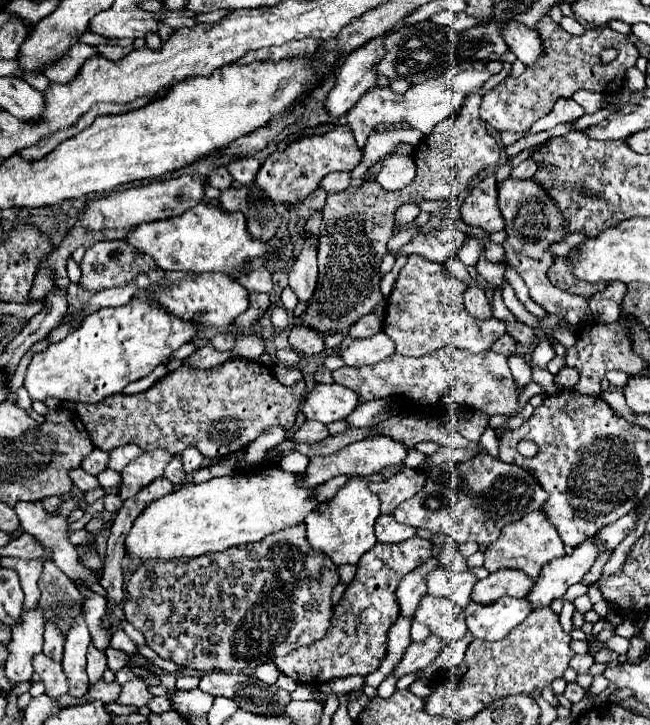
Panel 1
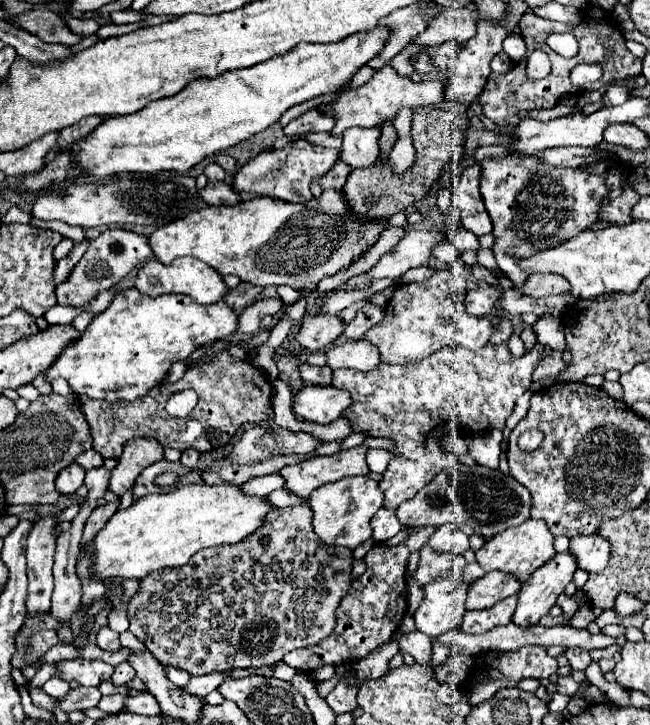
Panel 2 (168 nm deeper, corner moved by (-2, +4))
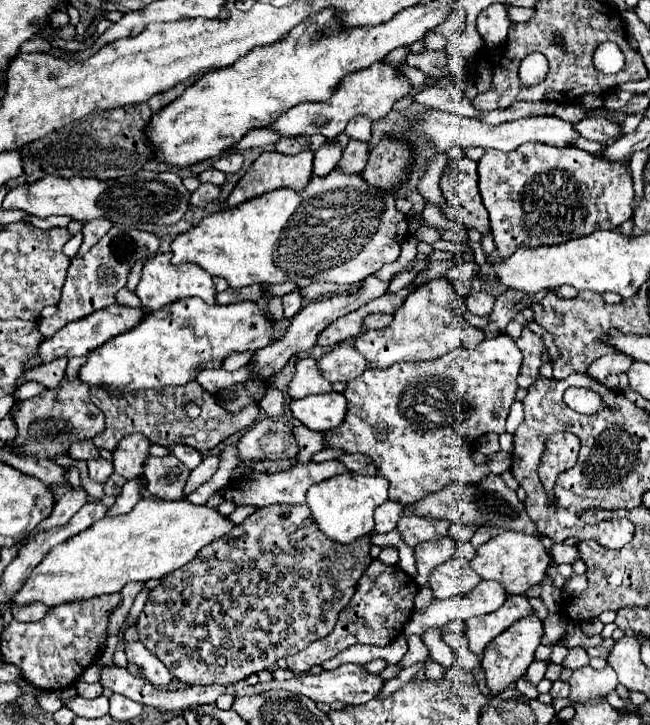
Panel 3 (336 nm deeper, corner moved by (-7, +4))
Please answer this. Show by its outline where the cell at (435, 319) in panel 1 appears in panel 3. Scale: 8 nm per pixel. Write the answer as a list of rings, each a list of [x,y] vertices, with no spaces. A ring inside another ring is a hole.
[[[444,278],[430,280],[418,286],[414,292],[410,292],[402,308],[394,312],[390,326],[362,332],[356,338],[354,346],[366,356],[372,368],[386,368],[398,362],[422,362],[430,358],[440,358],[442,354],[458,346],[476,348],[486,336],[480,328],[470,326],[458,316],[456,308],[462,308],[462,306],[464,306],[464,300],[456,294],[454,286],[448,280]]]

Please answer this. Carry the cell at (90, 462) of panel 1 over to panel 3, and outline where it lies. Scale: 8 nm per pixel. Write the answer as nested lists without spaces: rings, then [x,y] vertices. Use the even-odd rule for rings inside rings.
[[[78,442],[78,444],[70,446],[70,456],[88,462],[88,460],[100,458],[100,452],[98,452],[98,448],[92,442]]]

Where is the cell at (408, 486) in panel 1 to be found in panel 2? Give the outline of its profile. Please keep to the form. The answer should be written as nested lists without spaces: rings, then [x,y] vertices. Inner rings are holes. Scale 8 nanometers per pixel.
[[[485,344],[479,350],[465,350],[459,346],[445,346],[437,350],[435,354],[427,356],[425,360],[419,360],[417,364],[379,364],[375,370],[369,372],[357,372],[357,370],[337,370],[333,372],[333,386],[349,390],[353,404],[343,412],[343,416],[353,426],[353,432],[363,432],[371,438],[389,438],[393,440],[393,458],[389,460],[387,470],[383,472],[383,480],[379,482],[379,488],[385,492],[383,506],[389,510],[397,510],[401,502],[413,498],[425,484],[429,484],[439,472],[447,470],[449,466],[461,464],[461,460],[441,448],[441,438],[445,434],[445,424],[467,424],[467,432],[475,434],[479,430],[487,428],[505,428],[505,420],[513,412],[515,400],[527,392],[531,384],[531,374],[537,364],[537,356],[541,356],[543,346],[537,344],[531,354],[525,354],[521,358],[513,358],[507,344]]]

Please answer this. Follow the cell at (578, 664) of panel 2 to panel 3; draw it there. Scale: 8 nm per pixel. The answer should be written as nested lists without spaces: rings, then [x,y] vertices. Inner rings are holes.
[[[576,646],[576,648],[570,648],[570,652],[568,652],[568,656],[564,658],[562,666],[564,666],[564,668],[572,668],[572,670],[576,670],[576,668],[586,666],[588,662],[590,662],[590,658],[588,658],[586,650],[584,650],[582,646]]]

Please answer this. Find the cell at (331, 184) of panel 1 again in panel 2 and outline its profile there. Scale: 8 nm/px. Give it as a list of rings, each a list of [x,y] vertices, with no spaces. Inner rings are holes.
[[[347,128],[347,132],[343,132],[341,160],[351,168],[373,164],[379,156],[379,134],[377,128]]]

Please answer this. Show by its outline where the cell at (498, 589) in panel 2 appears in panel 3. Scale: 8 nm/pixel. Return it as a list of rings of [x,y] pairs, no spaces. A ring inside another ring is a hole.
[[[482,580],[472,592],[460,598],[432,600],[424,612],[414,612],[404,628],[404,634],[422,634],[430,626],[446,626],[452,620],[468,620],[472,616],[484,616],[498,610],[508,600],[506,588],[496,580]]]

